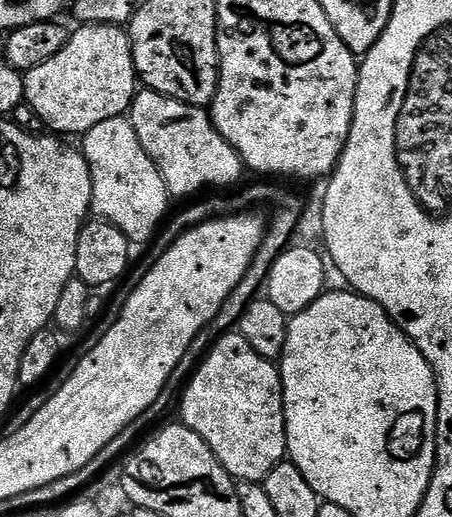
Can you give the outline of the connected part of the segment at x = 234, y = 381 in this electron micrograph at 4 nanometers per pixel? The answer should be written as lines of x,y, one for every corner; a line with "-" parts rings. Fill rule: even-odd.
225,333
213,343
206,357
198,363
190,381
185,383
180,394
180,406
181,402
181,425
203,438
219,464
238,482
265,483
268,472
272,472
272,468
287,457
282,375
279,367
271,359
257,354
242,334

